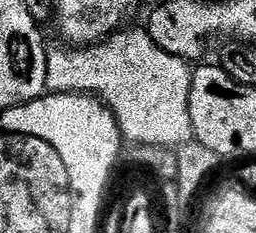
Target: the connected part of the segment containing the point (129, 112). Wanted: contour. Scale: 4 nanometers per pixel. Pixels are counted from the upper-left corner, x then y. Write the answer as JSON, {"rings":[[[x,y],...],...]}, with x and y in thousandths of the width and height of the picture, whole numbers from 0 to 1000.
{"rings":[[[469,124],[367,193],[309,193],[289,210],[262,193],[227,197],[203,197],[184,227],[176,330],[188,395],[238,408],[305,399],[344,416],[383,412],[418,472],[449,489],[449,519],[465,532],[465,575],[516,618],[695,639],[715,618],[750,609],[754,567],[738,485],[750,292],[734,258],[676,227],[645,227],[645,210],[609,193],[574,129],[496,137],[496,124]]]}

